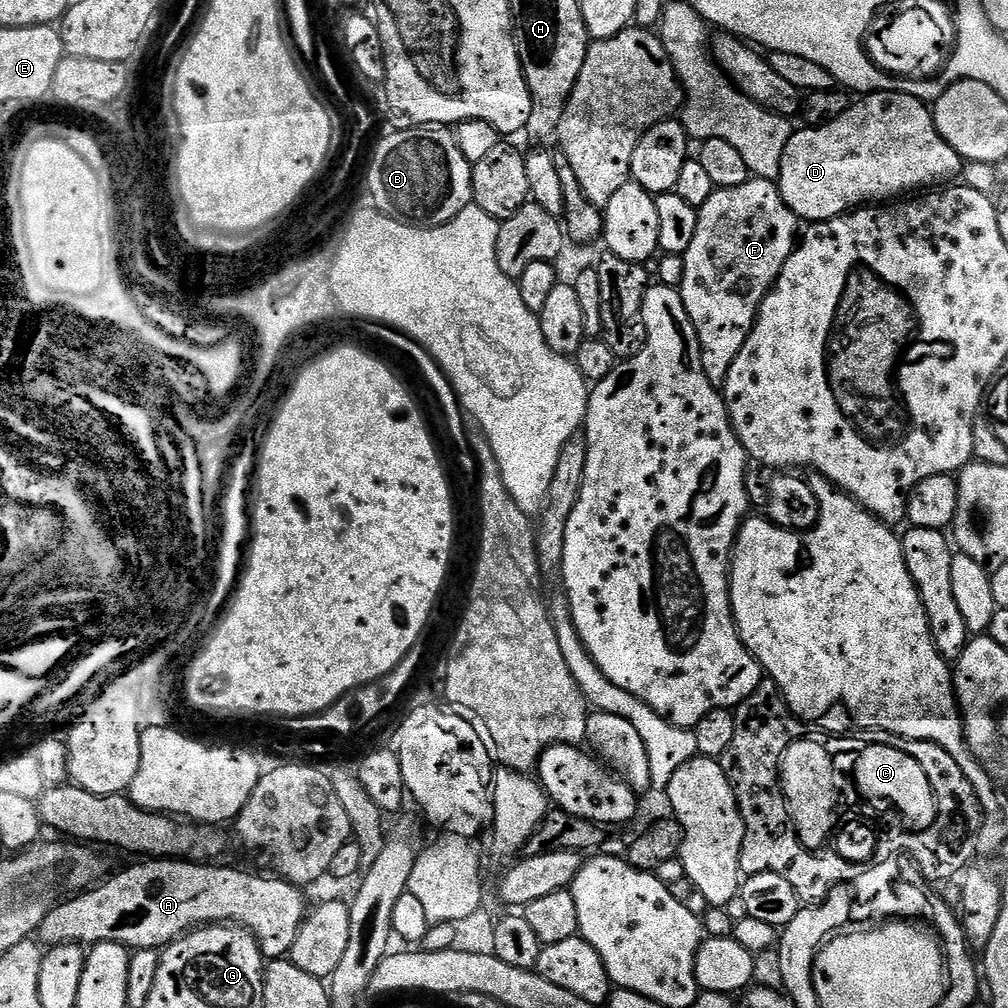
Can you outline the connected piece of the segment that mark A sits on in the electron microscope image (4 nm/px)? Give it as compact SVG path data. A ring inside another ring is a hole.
M148 858L143 862L136 862L133 868L128 868L125 872L120 872L117 876L109 875L103 882L81 891L73 900L64 900L61 904L53 903L48 909L46 918L42 921L38 929L38 940L41 945L51 946L53 944L78 944L81 946L91 946L101 944L102 942L114 942L123 944L129 950L139 950L141 948L155 948L163 950L172 943L173 940L180 939L186 932L192 931L193 928L201 926L239 926L244 928L252 937L255 938L256 944L260 947L260 953L268 960L279 960L287 957L294 946L294 938L298 930L304 924L306 907L304 908L304 896L299 887L295 884L288 883L283 878L271 880L268 876L255 876L252 872L243 872L240 868L215 868L212 862L193 862L187 858Z

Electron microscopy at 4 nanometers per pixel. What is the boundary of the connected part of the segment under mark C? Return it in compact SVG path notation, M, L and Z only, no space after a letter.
M882 742L876 750L870 750L862 764L860 764L860 780L866 792L888 796L900 806L906 814L905 825L918 826L918 832L932 826L937 816L937 795L932 778L925 772L925 768L915 762L909 751L889 746L889 743Z

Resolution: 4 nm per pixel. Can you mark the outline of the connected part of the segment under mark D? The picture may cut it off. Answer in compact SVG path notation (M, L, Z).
M869 92L861 95L857 102L849 103L848 109L838 118L834 118L828 124L817 124L815 126L804 126L804 129L793 131L790 142L786 146L786 150L782 154L782 166L778 183L780 193L786 202L786 206L790 206L790 210L801 221L819 222L822 220L832 220L836 216L842 216L845 212L853 211L861 206L876 206L881 202L892 202L897 198L903 197L911 188L920 188L916 190L932 190L937 186L948 186L953 183L952 180L961 175L962 161L958 153L951 148L942 138L942 134L938 134L936 129L936 119L932 116L932 108L925 101L914 98L910 94L902 94L901 92Z

